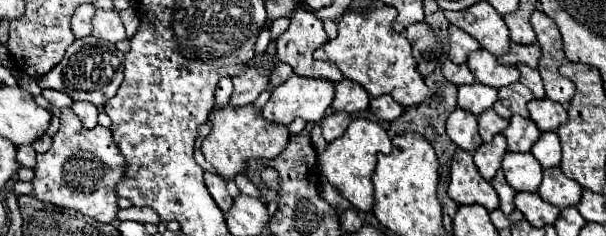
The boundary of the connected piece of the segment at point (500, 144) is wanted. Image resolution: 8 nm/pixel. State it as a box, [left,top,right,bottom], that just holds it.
[475,135,507,181]

